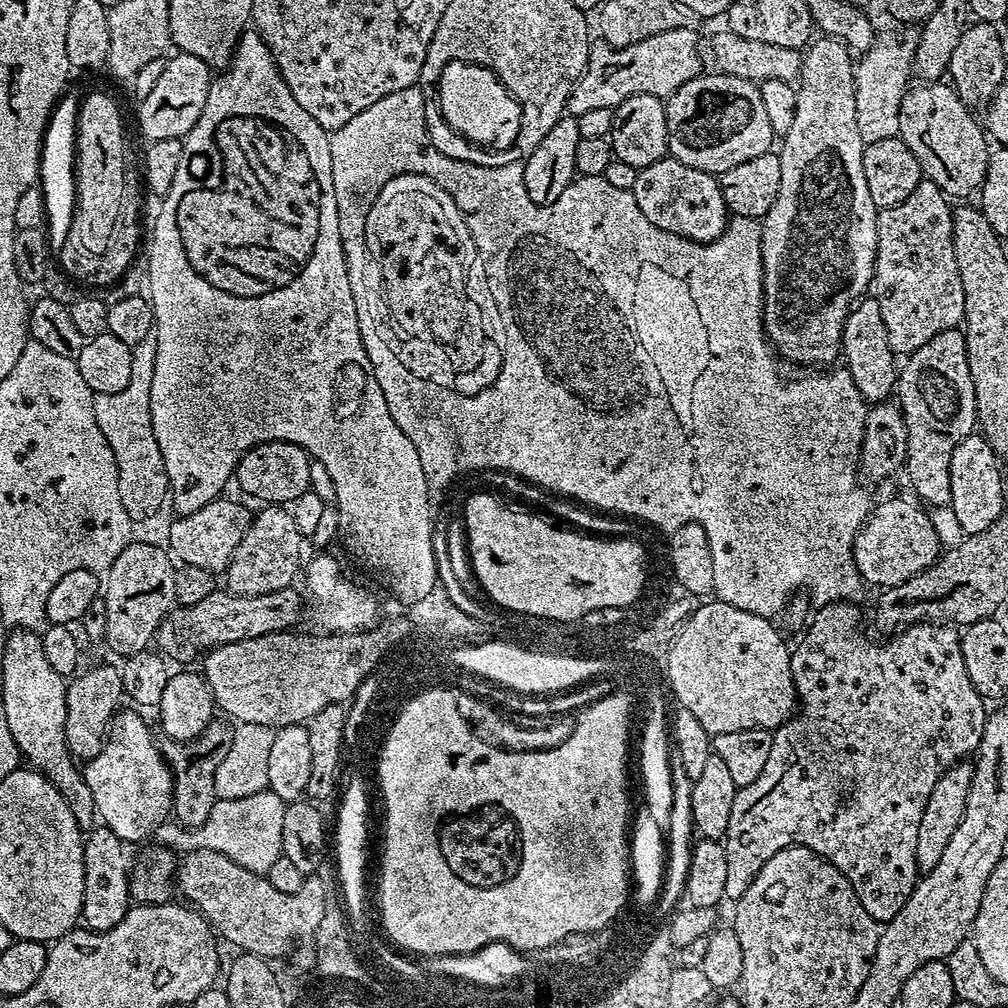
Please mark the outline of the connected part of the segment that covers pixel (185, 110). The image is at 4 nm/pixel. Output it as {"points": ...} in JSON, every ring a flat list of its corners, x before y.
{"points":[[177,51,175,55,169,55,163,61,164,69,149,86,148,93,140,104,140,113,136,116,137,122,140,123,140,132,148,142,162,138,183,140,194,122,202,118,202,106,206,106,206,98,210,94,214,79,210,65,202,58,194,58,194,54]]}

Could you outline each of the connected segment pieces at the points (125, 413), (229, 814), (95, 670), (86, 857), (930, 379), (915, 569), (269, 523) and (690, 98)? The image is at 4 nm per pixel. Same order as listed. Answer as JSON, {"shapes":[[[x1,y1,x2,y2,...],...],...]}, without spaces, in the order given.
{"shapes":[[[151,339,135,345,130,358,130,382,126,387,118,390,118,394,95,394,92,397,94,422,98,422,98,430,102,430,106,442,110,442,110,450,114,450,122,506,126,506,126,514,130,514,134,522,150,519,169,499,166,466,150,422,150,382,154,382,155,357,156,346]],[[269,790,237,800,217,799,210,818,198,829,203,847,226,854,238,866,251,872,266,874,282,855,282,818,286,804]],[[100,664,82,672,67,683,66,746,73,759,87,762,100,754,124,690,120,669,115,665]],[[103,824,93,827,84,839,83,848,83,910,81,912,81,921,83,925,93,932,108,932,118,924,128,913,132,906,131,892,129,882,130,873,130,856,124,853,126,850,123,843,115,834]],[[959,327,942,330,942,334,934,334,926,346,918,346,905,360,908,361,903,361,899,369,894,392,897,397,900,395,898,403,904,411,908,435,906,473,915,495,925,505,945,507,950,505,950,457,954,446,978,428,966,338]],[[912,500,882,501,871,509,868,523,860,527,860,533,854,538,852,557,865,585,877,584,880,590,893,588,922,574,922,570,940,559,940,536,931,518,923,512,925,509]],[[264,506,253,515,252,524,246,530,238,550,230,558,226,573,227,591,239,596,274,594,283,588,293,587,296,571,301,571,300,543,302,537,298,526,294,526,291,511,284,506]],[[701,74,686,82,686,86,678,86,675,94,667,97,664,109,671,159,686,166,694,166,694,170,719,174,738,166,741,162,750,162,750,158,758,158,758,154,766,154,773,147,774,137,766,109,762,106,759,87,750,80,723,74,715,75]]]}

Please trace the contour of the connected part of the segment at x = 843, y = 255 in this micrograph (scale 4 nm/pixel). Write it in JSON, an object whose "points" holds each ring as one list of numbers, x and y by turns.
{"points":[[833,36,813,39,800,62,796,93,798,110,794,112,794,123,782,137,784,145,778,148,782,186,778,186,778,198,762,218,761,225,764,334,777,357,785,361,804,364,800,366,832,366,841,355,840,339,853,306,867,293,864,292,867,288,869,291,873,287,878,246,878,210,874,198,870,198,866,173,862,170,865,142,862,134,858,134,853,53]]}

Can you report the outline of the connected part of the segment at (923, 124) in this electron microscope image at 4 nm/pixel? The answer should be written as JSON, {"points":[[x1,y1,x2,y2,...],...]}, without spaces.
{"points":[[928,82,923,86,909,87,900,107,900,139,914,150,921,173,949,198,968,198,971,192,972,195,979,193,988,169,990,140,981,121,977,117,975,120,968,108,971,107,961,100,948,82]]}

